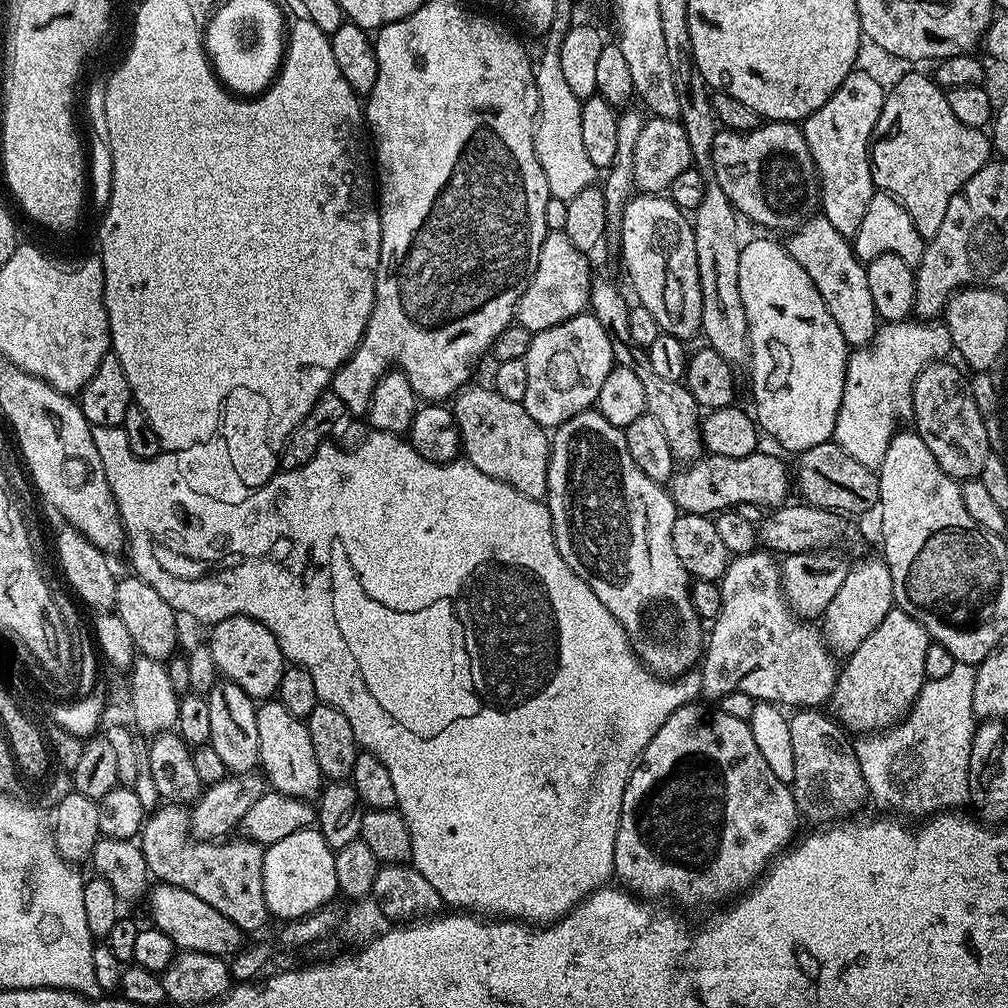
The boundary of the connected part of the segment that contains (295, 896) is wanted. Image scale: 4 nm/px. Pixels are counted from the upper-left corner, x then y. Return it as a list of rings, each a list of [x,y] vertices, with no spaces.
[[[316,826],[303,828],[298,834],[282,838],[282,842],[267,845],[262,862],[262,892],[266,894],[269,913],[280,922],[289,922],[327,909],[340,892],[335,861],[335,851]]]

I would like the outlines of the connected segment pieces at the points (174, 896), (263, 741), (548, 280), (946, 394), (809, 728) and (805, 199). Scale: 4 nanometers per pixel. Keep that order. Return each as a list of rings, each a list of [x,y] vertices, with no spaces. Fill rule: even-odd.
[[[160,882],[147,893],[147,900],[148,912],[152,915],[151,923],[158,930],[162,930],[162,934],[170,934],[177,949],[185,952],[205,952],[211,956],[228,958],[241,947],[240,928],[234,926],[234,922],[230,922],[226,914],[218,914],[214,906],[202,902],[198,894],[190,894],[190,890],[182,890],[167,882]]]
[[[269,698],[256,709],[258,718],[259,767],[273,789],[299,800],[311,801],[319,797],[322,789],[320,767],[314,758],[314,742],[310,742],[310,730],[301,717],[290,714],[279,699]]]
[[[549,232],[548,237],[542,242],[538,250],[538,266],[522,294],[522,298],[516,304],[515,323],[521,324],[526,330],[538,333],[542,330],[550,330],[550,326],[558,326],[570,318],[581,315],[589,307],[590,286],[593,273],[588,273],[589,257],[582,250],[570,242],[570,238],[563,232]]]
[[[948,362],[927,364],[922,374],[918,374],[918,378],[912,384],[910,416],[911,419],[916,419],[914,430],[922,438],[922,442],[926,442],[930,454],[934,454],[938,466],[942,466],[942,470],[946,470],[946,474],[950,474],[956,481],[963,482],[979,477],[980,471],[986,466],[986,458],[990,455],[990,445],[984,419],[978,410],[978,402],[974,398],[969,381],[966,376],[964,380],[963,374],[954,365],[944,363]]]
[[[796,710],[791,713],[788,725],[790,726],[790,743],[794,746],[794,778],[790,785],[792,797],[801,817],[805,821],[813,820],[813,825],[827,826],[843,822],[855,817],[856,812],[863,806],[864,800],[869,799],[866,778],[862,778],[862,766],[856,757],[853,741],[846,735],[845,729],[836,723],[831,715],[820,710]]]
[[[764,122],[749,132],[717,131],[712,147],[711,175],[714,183],[722,186],[726,198],[741,217],[753,220],[764,228],[791,234],[803,226],[810,217],[817,215],[821,207],[820,175],[816,173],[810,146],[806,146],[803,131],[792,122]]]

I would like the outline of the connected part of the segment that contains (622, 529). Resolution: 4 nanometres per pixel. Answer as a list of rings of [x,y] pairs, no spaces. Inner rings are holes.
[[[598,411],[580,412],[574,418],[570,418],[563,426],[551,433],[550,443],[552,449],[548,459],[546,503],[550,510],[558,554],[562,554],[562,558],[568,563],[570,570],[574,570],[574,574],[578,574],[578,578],[582,578],[586,582],[586,586],[590,586],[590,590],[594,590],[594,594],[598,594],[598,602],[602,602],[602,606],[606,606],[606,610],[610,610],[610,614],[614,614],[614,618],[618,618],[618,622],[626,630],[626,638],[630,642],[632,652],[644,667],[650,669],[655,676],[662,677],[663,680],[675,680],[689,675],[699,665],[704,655],[706,628],[700,615],[694,610],[689,574],[682,566],[682,562],[678,562],[678,554],[674,554],[672,527],[676,521],[678,509],[676,503],[672,501],[671,491],[665,485],[654,482],[654,478],[646,478],[646,474],[642,474],[642,470],[638,470],[634,458],[630,458],[630,450],[626,450],[624,429],[610,426],[610,422],[606,422],[606,418],[602,418],[602,414]]]

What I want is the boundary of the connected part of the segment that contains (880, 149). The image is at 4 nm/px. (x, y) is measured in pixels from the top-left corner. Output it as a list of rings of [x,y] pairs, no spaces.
[[[908,72],[893,88],[887,89],[882,114],[872,131],[872,182],[879,191],[889,192],[898,202],[902,202],[902,206],[906,206],[906,214],[914,218],[918,234],[931,238],[938,234],[942,218],[946,218],[946,206],[950,206],[950,198],[954,198],[957,190],[988,163],[988,148],[990,152],[989,133],[958,122],[958,118],[950,110],[945,89],[931,75]]]

